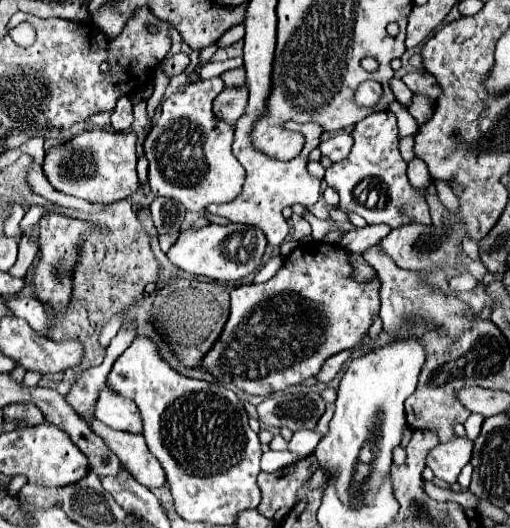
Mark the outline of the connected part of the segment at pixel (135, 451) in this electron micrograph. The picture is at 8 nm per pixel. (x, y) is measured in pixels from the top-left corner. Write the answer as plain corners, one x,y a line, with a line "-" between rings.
93,419
89,421
89,427
109,443
109,447
115,451
115,455
121,459
125,469
145,487
155,489
167,485
165,471
161,463
151,455
151,451
145,447
143,435
133,435
125,431
113,431
111,427
105,427
101,421

